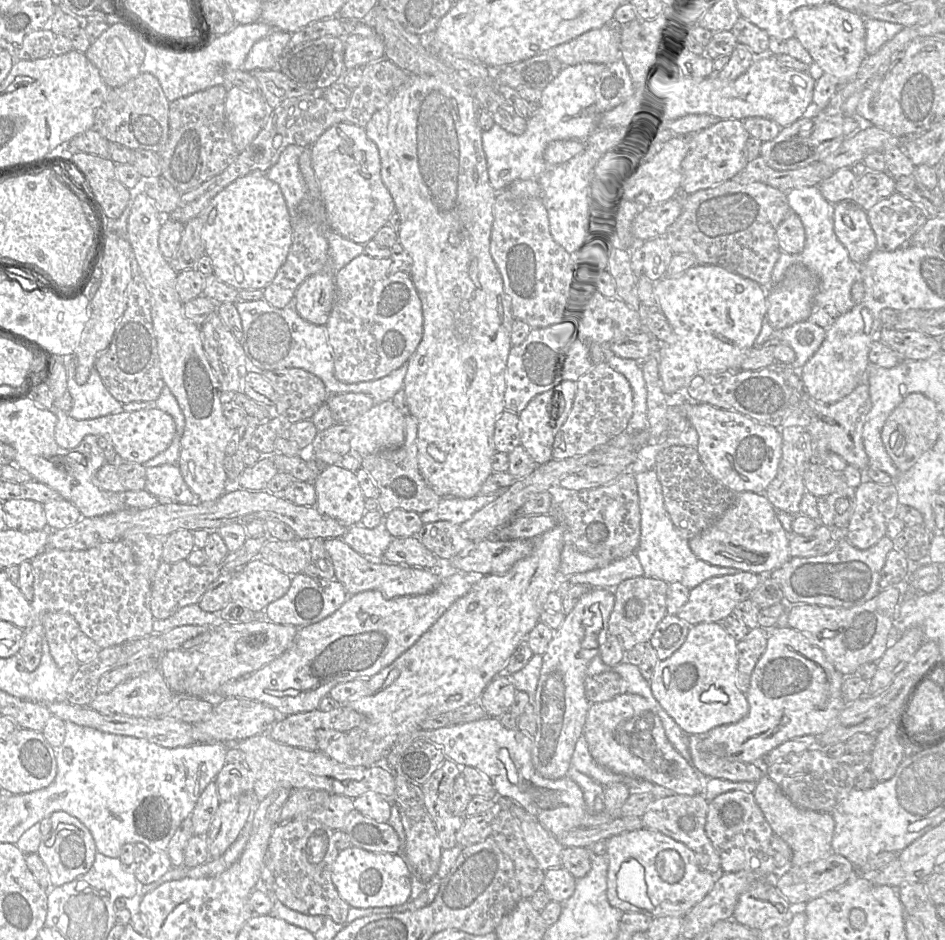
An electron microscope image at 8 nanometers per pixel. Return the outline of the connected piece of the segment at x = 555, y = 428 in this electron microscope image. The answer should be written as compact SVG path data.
M564 380L556 386L536 395L518 414L520 445L538 465L550 461L555 435L566 421L576 395L576 382Z

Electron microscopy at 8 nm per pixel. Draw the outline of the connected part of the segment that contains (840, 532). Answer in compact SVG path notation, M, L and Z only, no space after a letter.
M820 525L810 536L791 535L789 550L792 557L815 557L828 554L840 541L847 539L847 526Z

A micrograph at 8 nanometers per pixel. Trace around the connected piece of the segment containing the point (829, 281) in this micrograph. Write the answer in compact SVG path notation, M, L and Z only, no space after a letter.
M818 186L793 189L786 193L791 212L797 214L804 226L806 242L799 254L781 252L772 272L770 286L780 283L787 270L794 264L802 264L819 279L819 290L814 298L814 307L835 307L840 314L850 311L855 305L851 298L852 285L860 280L860 268L854 263L847 249L834 231L834 205L827 201Z

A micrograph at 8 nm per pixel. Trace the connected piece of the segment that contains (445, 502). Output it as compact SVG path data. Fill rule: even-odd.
M499 488L489 495L477 495L473 498L464 499L458 497L444 497L431 510L420 515L423 524L437 521L449 521L456 525L461 525L469 520L475 512L486 504L495 500L506 488Z

